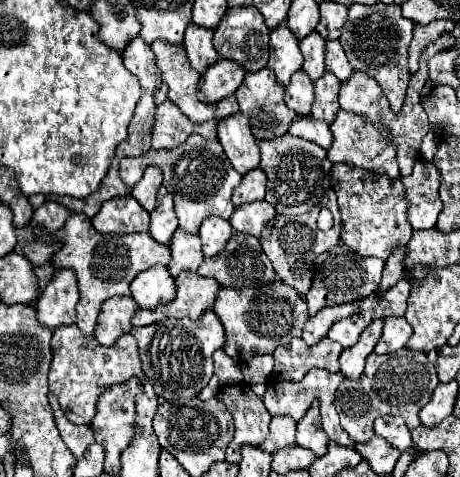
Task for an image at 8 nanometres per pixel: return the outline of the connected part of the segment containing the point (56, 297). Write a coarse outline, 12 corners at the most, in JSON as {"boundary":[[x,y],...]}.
{"boundary":[[56,270],[36,302],[40,324],[74,324],[78,280]]}

